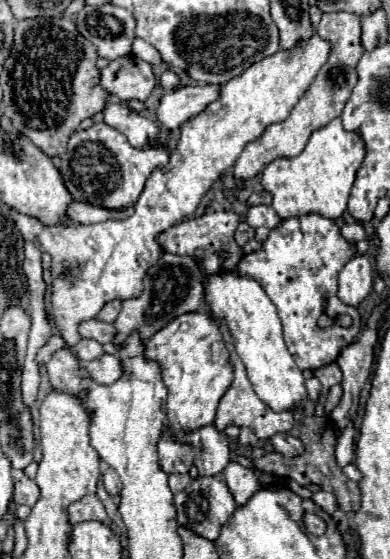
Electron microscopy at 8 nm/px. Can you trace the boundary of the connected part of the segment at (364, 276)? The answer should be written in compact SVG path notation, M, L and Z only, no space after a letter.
M366 256L352 258L338 276L338 298L348 306L358 306L372 290L372 266Z

